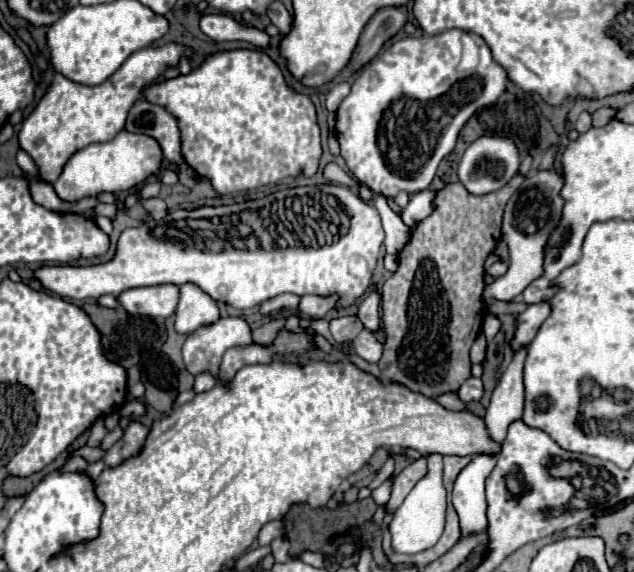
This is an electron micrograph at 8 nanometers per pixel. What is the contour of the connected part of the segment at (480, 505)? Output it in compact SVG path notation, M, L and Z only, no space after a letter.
M476 455L470 465L466 465L452 491L452 503L460 517L462 535L482 531L486 523L486 499L484 499L484 481L496 465L496 455Z

